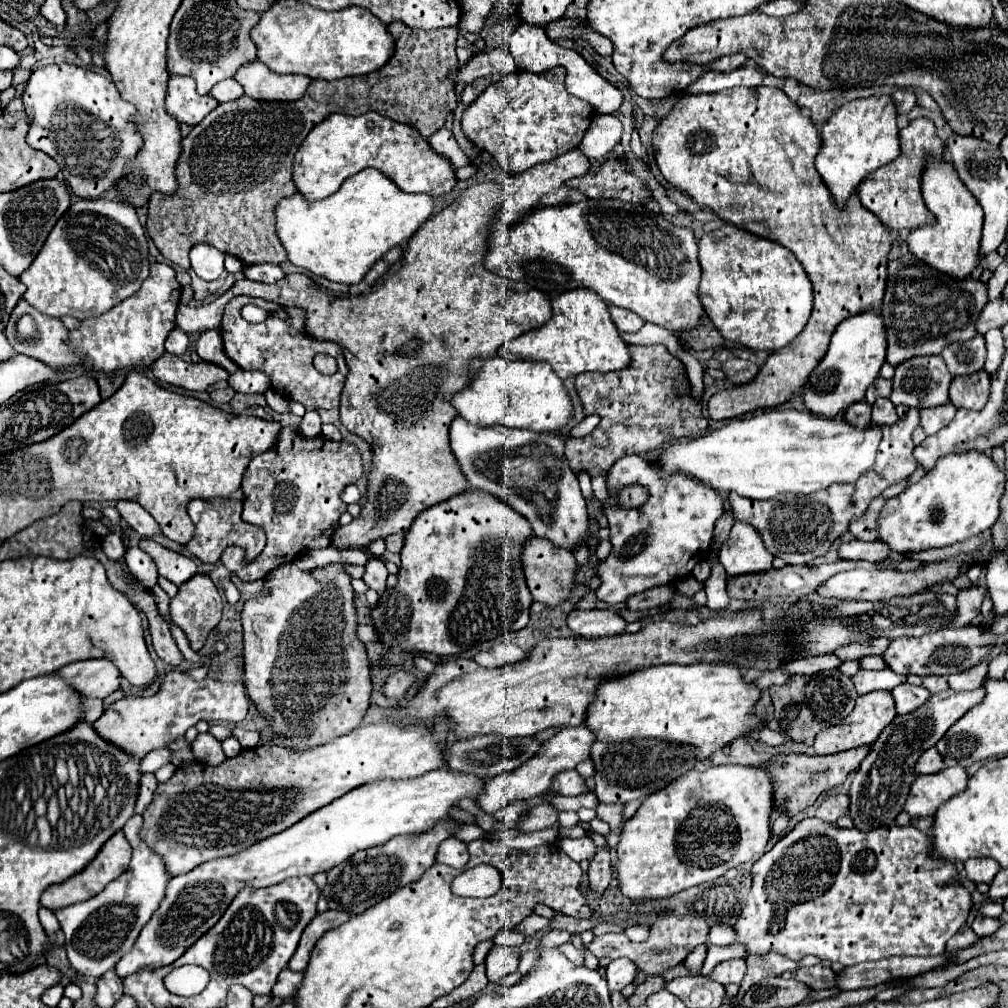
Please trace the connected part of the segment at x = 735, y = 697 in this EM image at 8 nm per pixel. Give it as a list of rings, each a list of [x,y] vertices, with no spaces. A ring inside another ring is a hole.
[[[664,664],[664,666],[652,666],[646,670],[638,670],[622,680],[612,680],[612,682],[602,682],[602,686],[598,688],[596,700],[590,704],[590,710],[586,714],[586,726],[596,734],[596,742],[592,748],[592,762],[596,766],[596,796],[602,804],[626,804],[630,800],[644,800],[646,796],[662,790],[666,784],[670,784],[672,780],[676,780],[678,776],[690,772],[694,768],[696,762],[700,760],[708,760],[716,750],[732,744],[732,740],[736,738],[746,738],[752,732],[764,728],[766,720],[760,718],[754,712],[756,702],[760,700],[762,690],[754,684],[754,682],[746,682],[740,674],[740,670],[736,666],[730,664],[692,664],[692,666],[680,666],[680,664]]]

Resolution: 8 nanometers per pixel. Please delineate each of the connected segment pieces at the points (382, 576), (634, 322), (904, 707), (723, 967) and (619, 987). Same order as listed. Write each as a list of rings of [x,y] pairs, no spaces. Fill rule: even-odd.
[[[370,558],[370,562],[366,564],[366,572],[364,572],[364,582],[368,588],[376,590],[378,594],[382,594],[386,590],[386,578],[388,578],[388,570],[384,566],[384,562],[380,558]]]
[[[610,306],[610,314],[612,314],[612,320],[614,320],[616,328],[618,328],[620,332],[626,332],[626,334],[638,332],[638,330],[642,328],[642,324],[644,324],[638,316],[634,316],[632,312],[626,312],[626,310],[622,310],[622,308]]]
[[[900,684],[898,688],[892,690],[894,702],[896,702],[896,714],[910,714],[914,712],[918,706],[922,706],[928,698],[930,692],[924,686],[910,686],[910,684]]]
[[[726,960],[720,962],[718,966],[714,966],[714,970],[708,974],[710,980],[718,982],[718,984],[740,984],[742,976],[746,972],[746,962],[744,960]]]
[[[628,958],[612,960],[606,968],[606,980],[612,992],[622,992],[628,984],[632,984],[636,974],[636,966]]]

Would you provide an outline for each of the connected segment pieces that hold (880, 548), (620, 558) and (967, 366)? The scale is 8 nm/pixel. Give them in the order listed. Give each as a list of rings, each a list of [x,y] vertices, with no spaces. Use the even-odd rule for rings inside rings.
[[[852,540],[848,544],[840,544],[838,548],[842,560],[868,560],[868,562],[882,562],[890,556],[890,548],[882,544],[882,540],[876,542],[862,542]]]
[[[640,456],[620,458],[606,474],[608,500],[600,502],[608,518],[612,550],[606,560],[594,566],[602,580],[596,590],[596,598],[608,606],[624,604],[630,596],[648,588],[672,584],[692,574],[692,568],[700,562],[702,554],[710,552],[714,522],[722,516],[722,498],[710,486],[694,480],[692,476],[672,474],[660,476]],[[640,484],[648,490],[648,500],[640,508],[622,508],[618,504],[618,492],[626,486]]]
[[[976,334],[974,338],[966,342],[954,342],[948,348],[944,348],[942,358],[950,370],[952,376],[970,376],[984,368],[986,358],[986,346],[984,336]]]

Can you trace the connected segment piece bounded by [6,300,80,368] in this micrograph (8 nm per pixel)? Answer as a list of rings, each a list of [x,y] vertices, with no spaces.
[[[20,300],[16,304],[16,308],[14,308],[14,312],[10,314],[10,320],[6,324],[6,336],[8,336],[8,340],[10,340],[10,344],[12,344],[12,348],[16,352],[32,356],[36,360],[42,360],[42,362],[46,362],[52,368],[76,366],[80,362],[76,358],[76,354],[68,346],[68,330],[64,328],[64,324],[58,318],[40,314],[26,300]]]

